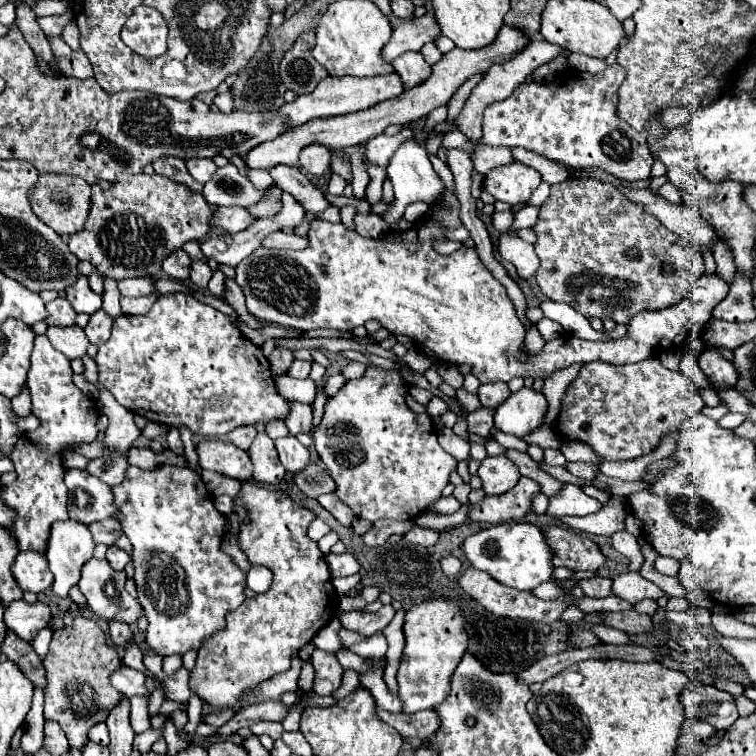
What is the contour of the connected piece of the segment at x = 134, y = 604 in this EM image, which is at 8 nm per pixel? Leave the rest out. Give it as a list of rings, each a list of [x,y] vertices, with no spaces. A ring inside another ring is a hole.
[[[94,557],[82,567],[82,579],[80,579],[78,587],[86,597],[88,609],[96,617],[100,617],[104,621],[122,621],[126,625],[134,625],[144,615],[144,611],[142,611],[142,605],[132,595],[126,593],[124,583],[126,583],[126,573],[124,571],[114,571],[106,559],[96,559]]]

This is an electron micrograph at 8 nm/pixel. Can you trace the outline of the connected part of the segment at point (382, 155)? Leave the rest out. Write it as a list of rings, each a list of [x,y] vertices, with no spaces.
[[[406,125],[400,133],[388,137],[388,135],[378,135],[374,139],[368,141],[366,147],[366,161],[364,163],[374,163],[374,165],[382,165],[386,167],[390,157],[394,155],[394,151],[402,145],[402,141],[414,139],[414,125]]]

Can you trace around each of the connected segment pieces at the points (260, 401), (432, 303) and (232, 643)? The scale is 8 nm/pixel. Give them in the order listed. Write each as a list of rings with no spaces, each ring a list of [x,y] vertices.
[[[186,293],[160,295],[146,315],[116,317],[112,337],[98,347],[94,361],[100,375],[98,383],[104,385],[122,407],[148,421],[174,429],[186,425],[196,435],[224,437],[234,431],[234,427],[256,423],[266,425],[274,419],[284,421],[290,411],[288,399],[284,399],[276,389],[270,363],[262,349],[246,339],[230,317]]]
[[[446,191],[442,199],[444,209],[430,209],[426,215],[426,225],[422,225],[424,239],[418,239],[418,227],[412,227],[404,233],[386,233],[378,239],[368,239],[356,235],[356,231],[346,229],[342,223],[322,223],[314,221],[310,229],[310,247],[302,251],[292,249],[266,249],[258,247],[252,255],[248,255],[236,267],[236,283],[242,287],[246,297],[248,311],[272,323],[278,323],[288,329],[344,329],[352,331],[358,325],[364,325],[368,319],[376,319],[388,329],[392,335],[408,335],[416,341],[416,345],[430,357],[438,361],[450,361],[454,365],[468,363],[472,365],[472,373],[480,379],[480,383],[494,383],[494,381],[510,381],[512,377],[534,377],[546,379],[554,371],[564,369],[572,363],[582,365],[602,359],[608,363],[624,365],[624,363],[637,363],[644,361],[650,355],[650,347],[646,343],[638,343],[638,335],[630,335],[626,331],[624,337],[616,341],[584,341],[570,333],[562,333],[558,339],[548,341],[542,353],[532,355],[526,363],[516,359],[516,353],[526,351],[524,345],[524,327],[516,317],[512,301],[506,295],[506,289],[492,277],[492,273],[484,267],[474,247],[460,247],[452,255],[440,255],[434,251],[434,239],[444,239],[446,227],[460,227],[458,199]]]
[[[254,481],[242,485],[242,493],[236,499],[236,503],[244,505],[250,511],[250,523],[240,527],[238,543],[242,551],[248,555],[248,561],[254,565],[268,567],[274,579],[266,593],[258,593],[256,597],[246,599],[236,611],[228,613],[226,629],[220,631],[218,635],[212,635],[206,643],[202,643],[202,649],[198,651],[196,667],[192,669],[192,677],[190,677],[190,689],[196,691],[210,707],[216,709],[234,707],[234,703],[240,701],[240,695],[246,689],[252,689],[262,681],[288,671],[292,653],[298,653],[306,643],[310,643],[314,635],[338,611],[338,601],[334,595],[332,577],[324,561],[324,555],[320,553],[316,541],[308,537],[308,525],[316,519],[316,515],[300,507],[298,503],[294,503],[286,493],[264,489]]]

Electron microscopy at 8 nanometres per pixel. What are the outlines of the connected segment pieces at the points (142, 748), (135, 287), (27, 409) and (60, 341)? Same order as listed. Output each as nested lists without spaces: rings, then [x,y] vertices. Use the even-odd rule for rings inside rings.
[[[150,727],[148,731],[136,735],[136,739],[134,739],[134,749],[138,749],[140,753],[148,753],[150,747],[152,747],[162,735],[164,735],[164,727],[160,727],[160,729]]]
[[[136,277],[136,279],[122,279],[118,281],[118,289],[124,297],[140,297],[154,293],[154,281],[148,277]]]
[[[26,389],[22,395],[12,399],[12,411],[16,417],[28,417],[32,413],[32,403],[30,403],[30,391]]]
[[[78,325],[48,327],[48,339],[68,359],[76,359],[76,357],[84,357],[86,355],[88,339],[84,335],[84,329],[80,329]]]

